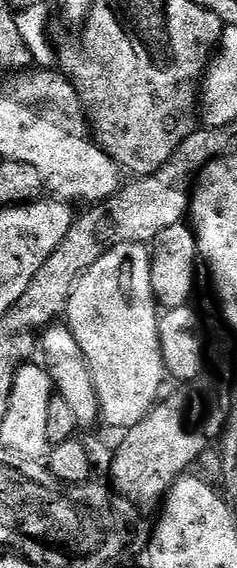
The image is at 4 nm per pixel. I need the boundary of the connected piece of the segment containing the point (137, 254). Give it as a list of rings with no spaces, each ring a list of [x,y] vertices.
[[[118,244],[88,267],[68,301],[66,325],[88,361],[98,392],[100,415],[112,426],[137,426],[157,405],[160,385],[166,379],[151,262],[147,245]]]

